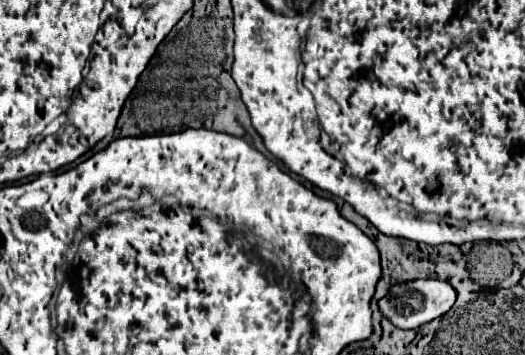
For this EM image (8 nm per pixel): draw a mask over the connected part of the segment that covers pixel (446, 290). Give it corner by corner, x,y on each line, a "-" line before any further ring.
415,279
405,283
395,283
389,293
377,301
379,311
399,329
417,329
441,315
445,315
455,303
455,289
439,279

